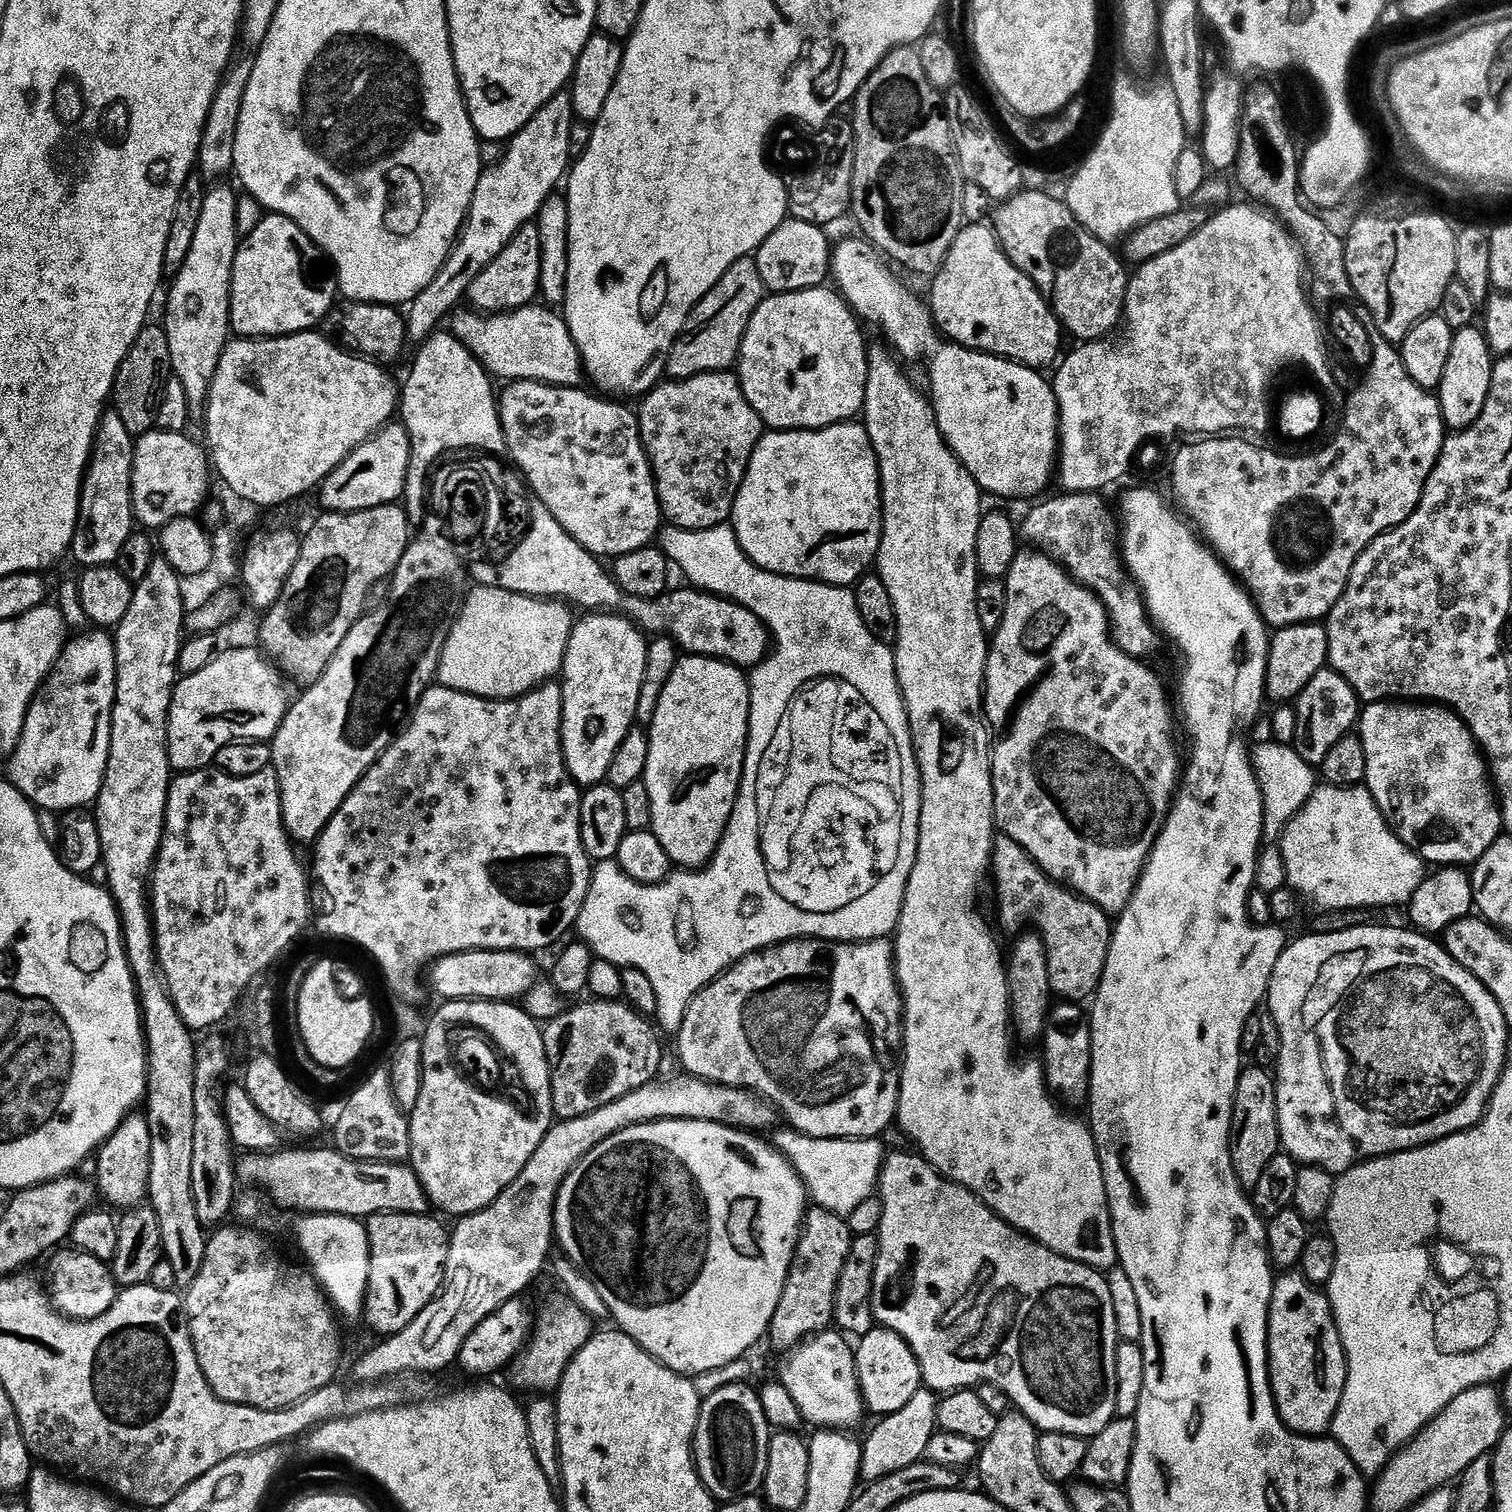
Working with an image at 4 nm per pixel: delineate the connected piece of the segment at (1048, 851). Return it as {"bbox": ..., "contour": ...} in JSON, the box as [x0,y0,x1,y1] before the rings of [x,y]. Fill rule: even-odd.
{"bbox":[984,550,1182,914],"contour":[[[1039,550],[1027,551],[1017,551],[1008,571],[1006,615],[1002,618],[1002,626],[991,637],[988,665],[984,671],[984,718],[994,737],[991,746],[996,826],[1003,835],[1014,838],[1014,842],[1018,842],[1018,846],[1022,846],[1022,850],[1026,850],[1026,854],[1034,858],[1036,865],[1051,880],[1064,885],[1105,912],[1119,914],[1140,885],[1140,875],[1148,864],[1148,856],[1160,837],[1160,831],[1168,823],[1168,814],[1182,783],[1182,752],[1176,749],[1178,724],[1174,719],[1174,704],[1170,699],[1169,689],[1168,692],[1164,689],[1159,674],[1154,669],[1147,668],[1144,660],[1135,660],[1113,642],[1108,611],[1102,606],[1100,599],[1090,589],[1079,584],[1064,565],[1057,564],[1051,556],[1046,556]]]}

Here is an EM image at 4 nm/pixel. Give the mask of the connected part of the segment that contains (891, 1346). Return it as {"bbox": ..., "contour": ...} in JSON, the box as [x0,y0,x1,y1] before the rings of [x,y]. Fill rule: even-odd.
{"bbox":[854,1326,921,1418],"contour":[[[873,1326],[859,1337],[860,1345],[854,1348],[856,1378],[860,1383],[860,1395],[873,1417],[883,1418],[902,1410],[916,1392],[921,1391],[920,1367],[910,1346],[888,1328]]]}

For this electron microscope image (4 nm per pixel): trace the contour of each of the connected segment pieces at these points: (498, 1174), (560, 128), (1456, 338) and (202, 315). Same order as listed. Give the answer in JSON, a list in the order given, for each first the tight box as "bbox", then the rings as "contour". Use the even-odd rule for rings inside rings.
[{"bbox":[407,1018,554,1218],"contour":[[[430,1018],[426,1026],[423,1025],[424,1036],[422,1035],[422,1043],[420,1045],[420,1063],[422,1065],[422,1079],[420,1081],[420,1093],[418,1094],[418,1100],[411,1108],[410,1115],[408,1116],[408,1154],[407,1159],[410,1161],[410,1167],[416,1176],[420,1180],[421,1187],[424,1188],[425,1195],[428,1196],[428,1203],[433,1209],[441,1208],[446,1215],[452,1216],[451,1218],[459,1218],[462,1216],[469,1216],[475,1212],[481,1212],[486,1206],[493,1204],[497,1198],[500,1197],[500,1193],[514,1183],[518,1178],[518,1174],[526,1166],[526,1162],[530,1160],[534,1154],[534,1150],[538,1148],[540,1142],[545,1134],[548,1133],[550,1127],[550,1121],[554,1116],[554,1109],[552,1106],[552,1082],[549,1079],[544,1084],[534,1084],[530,1082],[530,1076],[526,1072],[526,1066],[528,1066],[528,1060],[518,1060],[516,1056],[510,1056],[498,1042],[496,1038],[484,1030],[482,1026],[476,1026],[476,1024],[470,1024],[466,1022],[464,1026],[460,1024],[440,1024],[440,1022],[448,1022],[452,1018]],[[466,1042],[480,1042],[488,1052],[498,1052],[498,1054],[490,1054],[496,1062],[496,1070],[498,1070],[498,1078],[494,1084],[488,1084],[488,1086],[480,1086],[478,1078],[466,1070],[460,1070],[460,1048],[466,1044]]]},{"bbox":[407,90,573,346],"contour":[[[562,90],[518,135],[512,137],[507,145],[508,153],[501,158],[500,164],[481,175],[470,202],[468,218],[452,246],[452,253],[446,258],[442,270],[438,270],[434,282],[430,282],[430,286],[426,286],[426,290],[422,290],[422,294],[407,305],[409,345],[419,346],[429,340],[443,325],[440,323],[444,319],[445,323],[465,303],[478,274],[482,274],[482,270],[486,270],[486,266],[490,266],[490,262],[506,250],[508,243],[526,225],[535,221],[546,198],[559,189],[556,188],[559,184],[561,187],[562,181],[569,175],[573,159],[572,124],[572,98]]]},{"bbox":[1438,327,1493,433],"contour":[[[1479,327],[1462,329],[1453,335],[1450,362],[1447,363],[1446,374],[1438,389],[1440,409],[1444,415],[1445,425],[1453,433],[1472,428],[1480,421],[1480,416],[1486,410],[1486,402],[1492,389],[1493,367],[1492,347],[1488,345],[1487,335]]]},{"bbox":[162,182,238,417],"contour":[[[220,182],[205,191],[202,218],[198,218],[198,230],[194,234],[193,244],[190,245],[190,254],[186,254],[182,270],[171,281],[168,313],[162,319],[163,330],[170,338],[172,375],[178,378],[178,382],[182,382],[193,417],[205,415],[208,391],[218,370],[224,347],[230,339],[232,267],[238,247],[238,192],[235,187],[227,188],[226,185],[227,183]]]}]

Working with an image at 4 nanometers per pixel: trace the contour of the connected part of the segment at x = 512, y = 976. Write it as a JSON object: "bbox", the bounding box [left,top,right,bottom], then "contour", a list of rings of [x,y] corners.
{"bbox":[431,952,538,1002],"contour":[[[456,952],[431,965],[432,988],[444,1002],[470,999],[512,1002],[523,997],[537,983],[538,976],[532,960],[531,955],[522,952]]]}

